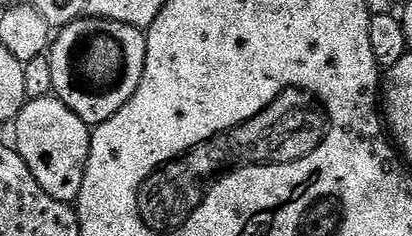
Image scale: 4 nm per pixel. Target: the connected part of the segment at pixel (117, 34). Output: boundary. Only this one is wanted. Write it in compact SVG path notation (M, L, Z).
M81 19L71 21L55 34L46 55L54 74L53 94L78 119L99 123L114 116L138 91L146 63L146 37L126 23Z

